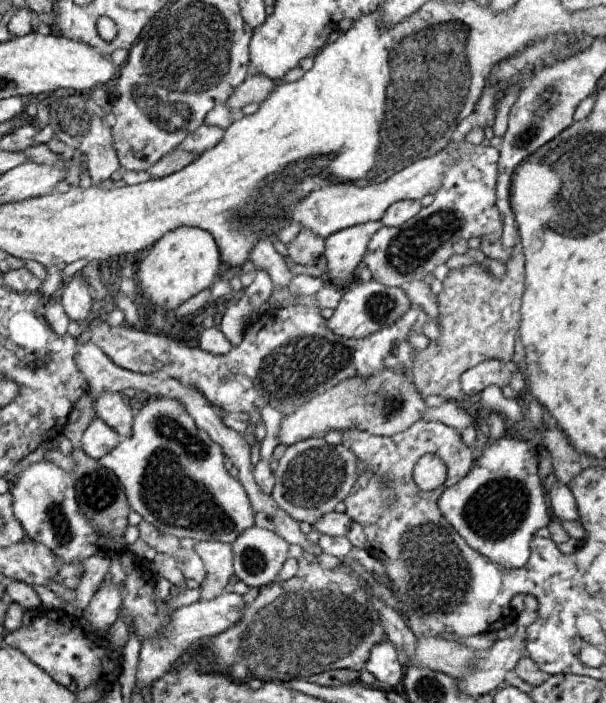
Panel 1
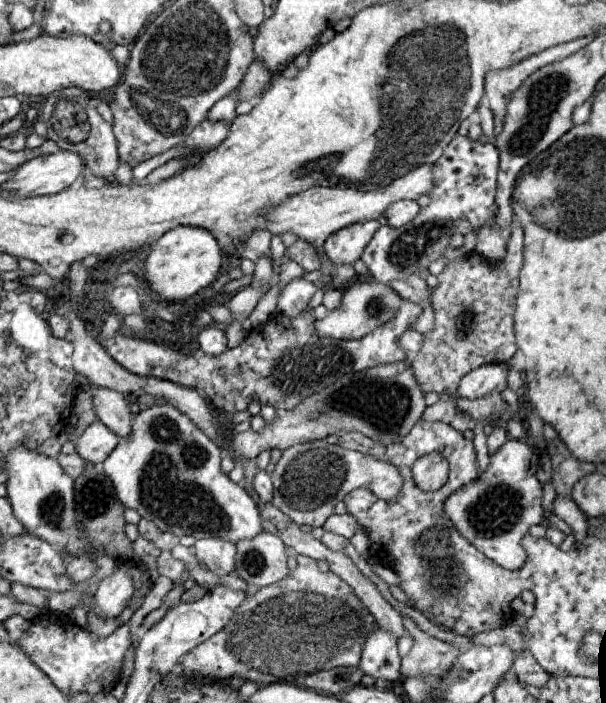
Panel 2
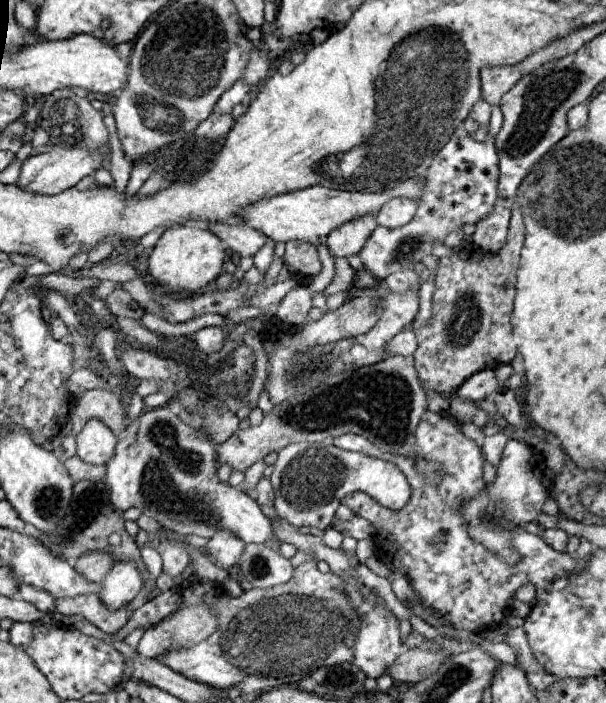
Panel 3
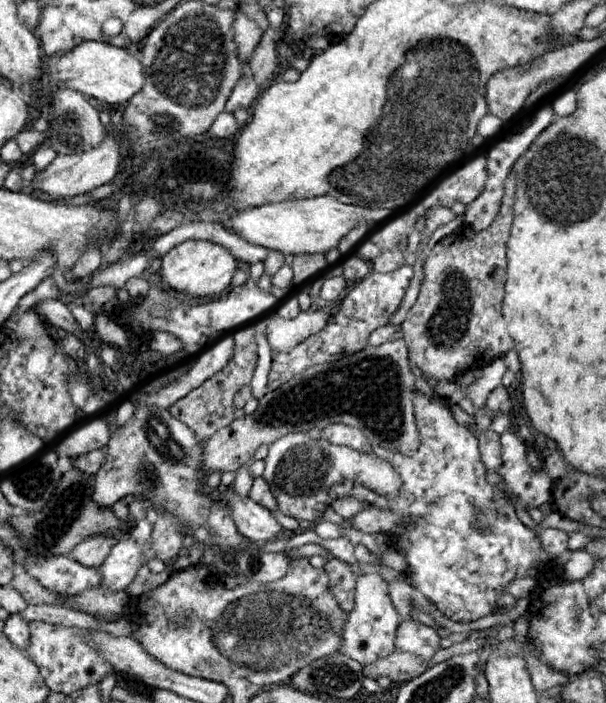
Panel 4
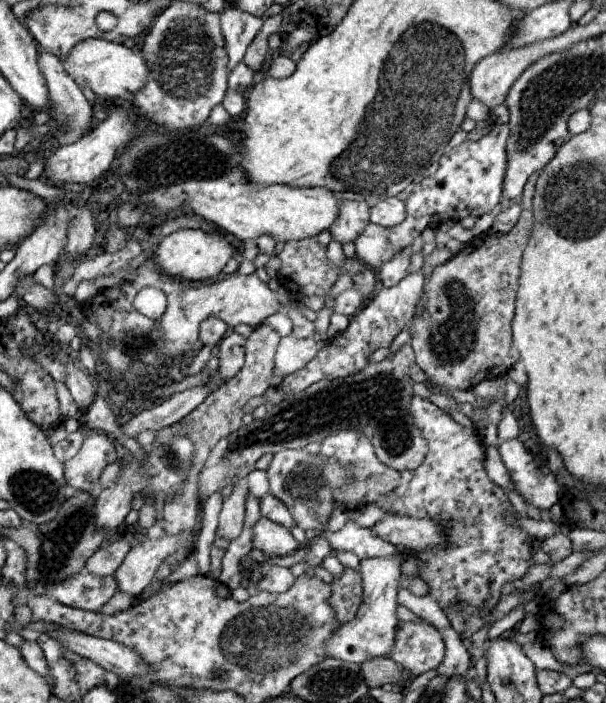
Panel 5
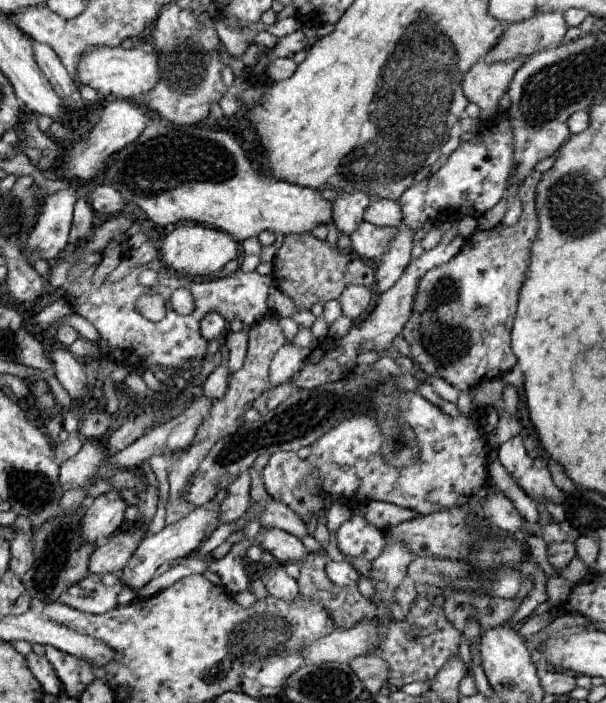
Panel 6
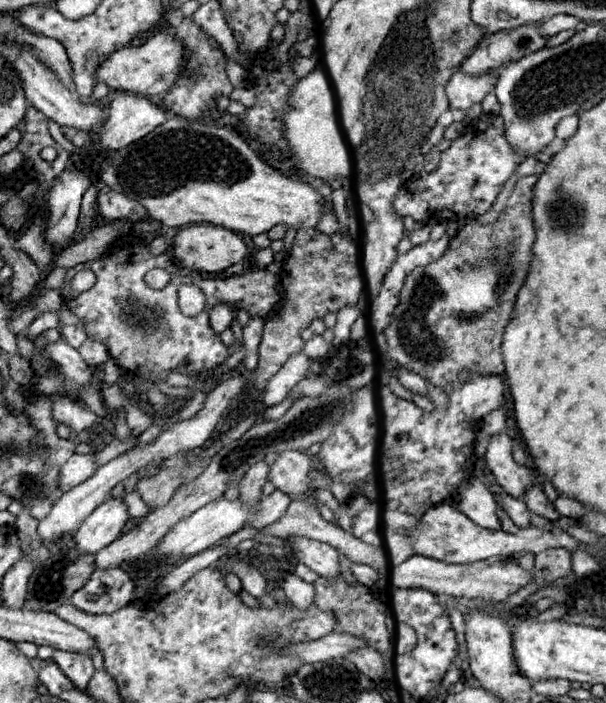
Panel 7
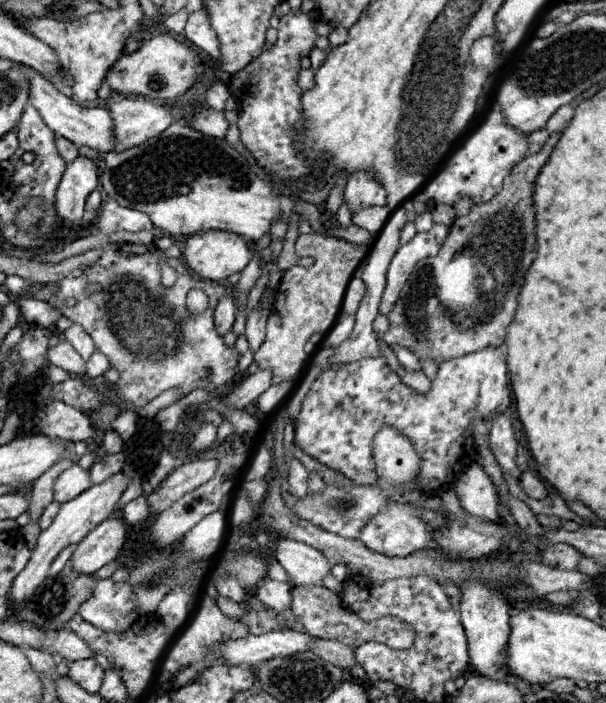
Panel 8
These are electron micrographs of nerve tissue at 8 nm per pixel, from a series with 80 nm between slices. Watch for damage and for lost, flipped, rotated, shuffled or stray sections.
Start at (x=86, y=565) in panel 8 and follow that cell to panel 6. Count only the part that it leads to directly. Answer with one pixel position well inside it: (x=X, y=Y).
(x=105, y=514)

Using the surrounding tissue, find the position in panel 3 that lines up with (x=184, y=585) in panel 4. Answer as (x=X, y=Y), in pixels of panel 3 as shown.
(x=191, y=595)

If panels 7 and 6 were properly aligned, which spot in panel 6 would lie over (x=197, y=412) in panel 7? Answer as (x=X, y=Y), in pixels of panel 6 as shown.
(x=186, y=414)

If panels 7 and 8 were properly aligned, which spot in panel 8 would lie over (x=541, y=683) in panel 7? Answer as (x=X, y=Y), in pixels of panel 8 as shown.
(x=543, y=677)

